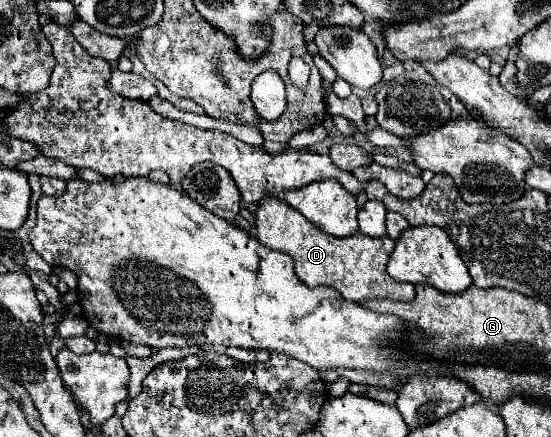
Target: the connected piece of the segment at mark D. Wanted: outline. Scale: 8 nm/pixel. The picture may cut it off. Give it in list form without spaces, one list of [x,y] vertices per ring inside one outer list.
[[[264,198],[256,208],[256,238],[272,250],[282,250],[294,258],[294,272],[298,278],[314,286],[330,286],[342,294],[344,300],[360,302],[364,298],[388,298],[388,300],[412,300],[414,284],[396,282],[386,272],[386,262],[394,248],[394,240],[388,236],[372,238],[366,234],[352,234],[344,238],[328,236],[308,222],[298,210],[292,210],[280,198]]]

